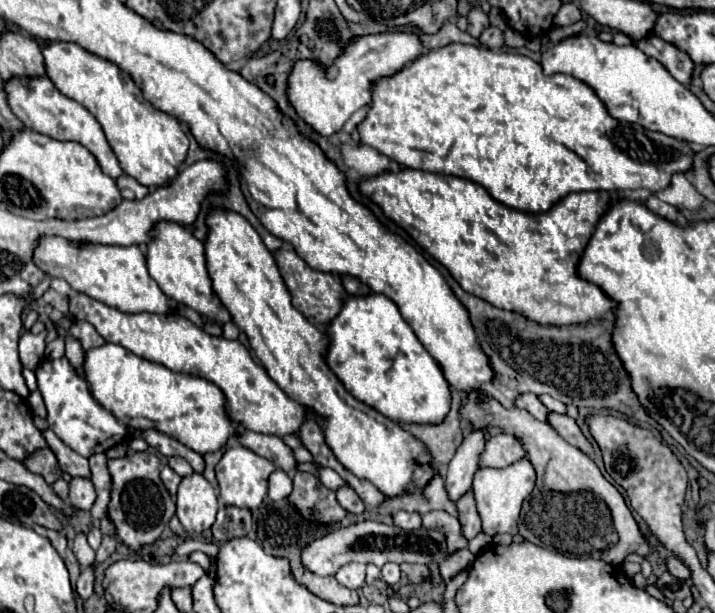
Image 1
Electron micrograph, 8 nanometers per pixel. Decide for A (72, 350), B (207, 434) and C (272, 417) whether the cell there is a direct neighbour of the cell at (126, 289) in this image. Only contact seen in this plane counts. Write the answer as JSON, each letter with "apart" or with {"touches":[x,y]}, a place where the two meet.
{"A":"apart","B":"apart","C":{"touches":[120,309]}}

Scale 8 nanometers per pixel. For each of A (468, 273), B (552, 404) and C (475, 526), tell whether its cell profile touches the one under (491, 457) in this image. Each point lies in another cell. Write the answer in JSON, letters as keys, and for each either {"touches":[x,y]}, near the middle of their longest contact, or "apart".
{"A":"apart","B":"apart","C":"apart"}

